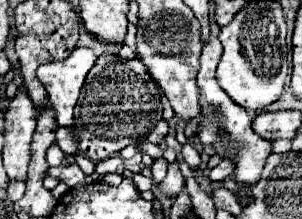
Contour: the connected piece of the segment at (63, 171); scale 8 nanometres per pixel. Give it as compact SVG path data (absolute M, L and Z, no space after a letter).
M67 164L67 166L57 166L57 168L49 168L47 172L49 176L65 182L69 188L73 188L75 184L85 184L85 182L93 182L91 176L85 176L83 170L77 164Z

